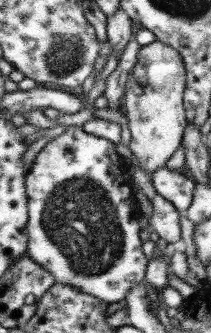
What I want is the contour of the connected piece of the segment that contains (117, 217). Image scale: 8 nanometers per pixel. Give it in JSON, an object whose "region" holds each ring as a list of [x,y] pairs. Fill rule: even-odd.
{"region":[[[69,126],[63,135],[53,138],[37,154],[33,161],[32,168],[29,170],[26,181],[28,208],[30,209],[28,255],[33,261],[40,263],[56,277],[56,284],[78,287],[85,293],[93,294],[95,297],[106,301],[108,304],[126,299],[126,297],[130,295],[131,289],[138,283],[144,281],[147,263],[149,263],[149,259],[147,259],[145,253],[143,253],[143,239],[141,239],[141,225],[139,225],[141,221],[139,221],[139,219],[141,219],[142,214],[140,213],[137,202],[135,202],[135,198],[133,198],[133,189],[131,189],[129,182],[127,182],[128,180],[127,176],[125,176],[125,172],[126,166],[124,165],[123,157],[117,153],[113,141],[105,139],[105,137],[86,133],[83,131],[82,127]]]}

